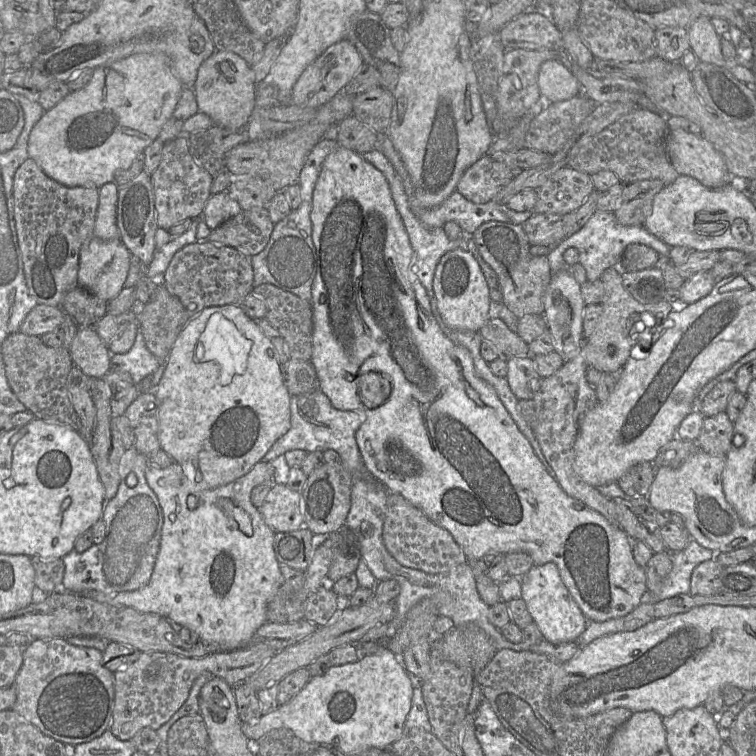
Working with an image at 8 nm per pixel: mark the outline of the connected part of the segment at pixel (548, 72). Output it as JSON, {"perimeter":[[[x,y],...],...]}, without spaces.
{"perimeter":[[[558,58],[542,63],[538,73],[538,86],[541,97],[547,103],[568,100],[581,92],[577,77]]]}

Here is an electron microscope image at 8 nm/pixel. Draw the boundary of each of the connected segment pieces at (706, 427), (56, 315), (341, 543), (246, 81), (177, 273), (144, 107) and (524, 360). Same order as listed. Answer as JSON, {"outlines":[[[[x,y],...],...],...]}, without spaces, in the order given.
{"outlines":[[[[726,412],[705,417],[696,443],[698,447],[715,456],[725,457],[731,448],[734,423]]],[[[38,304],[27,314],[20,325],[19,332],[29,336],[42,336],[60,329],[64,315],[65,312],[61,307]]],[[[346,525],[326,533],[323,542],[332,551],[332,562],[328,579],[337,582],[341,578],[355,573],[362,557],[358,536]]],[[[216,50],[200,65],[193,91],[200,112],[207,114],[216,126],[237,130],[245,126],[255,107],[255,74],[238,54]]],[[[209,240],[197,241],[184,246],[173,255],[159,282],[181,301],[191,319],[207,307],[241,305],[253,290],[251,257]]],[[[138,53],[101,65],[94,69],[92,78],[84,87],[79,90],[70,91],[67,96],[54,107],[45,111],[30,132],[28,139],[28,156],[36,162],[48,177],[66,187],[83,186],[99,189],[106,183],[115,182],[118,174],[127,170],[134,159],[139,154],[142,154],[143,151],[158,138],[163,125],[173,116],[183,88],[182,82],[174,74],[167,56],[161,53]]],[[[515,356],[506,361],[506,379],[513,394],[519,400],[532,399],[543,379],[536,371],[533,356]]]]}

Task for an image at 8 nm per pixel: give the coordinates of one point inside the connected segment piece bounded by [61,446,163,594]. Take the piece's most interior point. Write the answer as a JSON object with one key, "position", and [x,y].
{"position":[124,561]}

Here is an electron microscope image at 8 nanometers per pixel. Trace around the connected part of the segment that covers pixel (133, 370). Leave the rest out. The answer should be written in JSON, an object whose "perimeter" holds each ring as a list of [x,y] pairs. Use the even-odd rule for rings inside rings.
{"perimeter":[[[140,328],[131,349],[124,354],[110,354],[110,363],[127,372],[135,385],[153,374],[160,365],[157,358],[147,349]]]}

